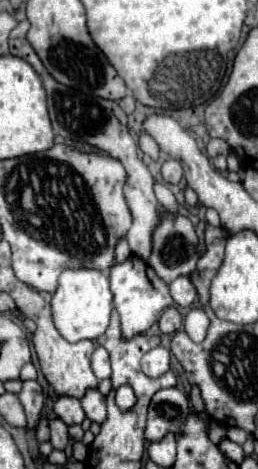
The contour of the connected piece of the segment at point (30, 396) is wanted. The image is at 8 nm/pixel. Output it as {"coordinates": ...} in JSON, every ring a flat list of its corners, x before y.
{"coordinates":[[22,381,22,391,18,393,20,397,20,403,26,411,26,417,28,417,28,427,36,427,38,425,38,417,40,417,40,409,42,409,42,403,44,403,44,397,42,397,42,389,38,385,38,381]]}

